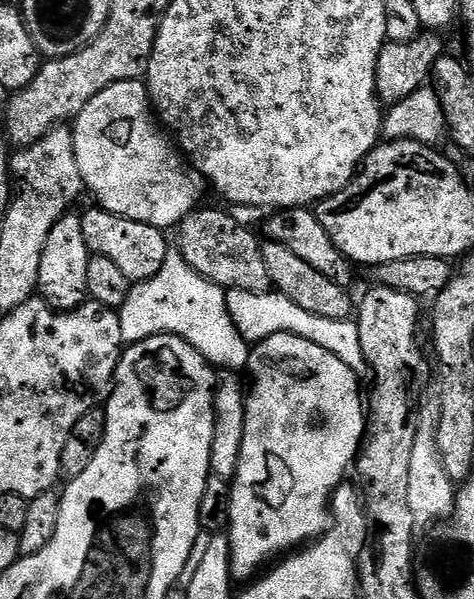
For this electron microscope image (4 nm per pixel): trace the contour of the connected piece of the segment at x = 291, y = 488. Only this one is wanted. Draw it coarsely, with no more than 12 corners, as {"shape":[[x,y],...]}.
{"shape":[[269,335],[246,372],[231,576],[327,532],[360,378]]}

